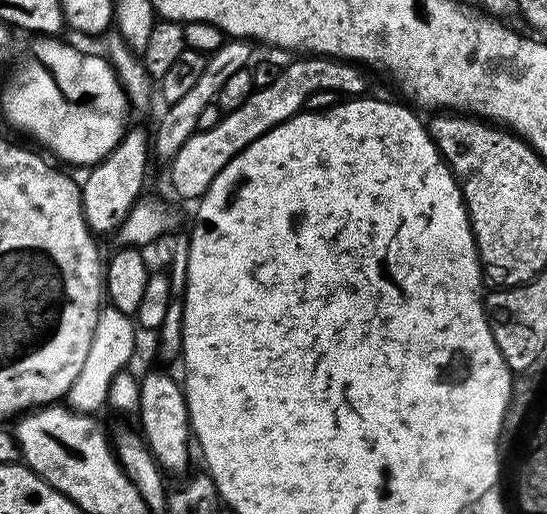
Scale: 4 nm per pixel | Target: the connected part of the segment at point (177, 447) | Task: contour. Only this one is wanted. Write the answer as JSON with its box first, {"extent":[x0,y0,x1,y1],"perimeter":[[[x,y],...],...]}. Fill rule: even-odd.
{"extent":[136,370,191,475],"perimeter":[[[154,370],[151,374],[141,375],[138,383],[140,400],[136,418],[142,421],[140,433],[146,439],[146,447],[154,455],[155,462],[167,475],[187,473],[191,465],[188,456],[188,438],[190,429],[190,413],[186,407],[186,395],[183,387],[170,374],[161,374]],[[186,470],[186,471],[185,471]],[[170,473],[170,474],[169,474]]]}

